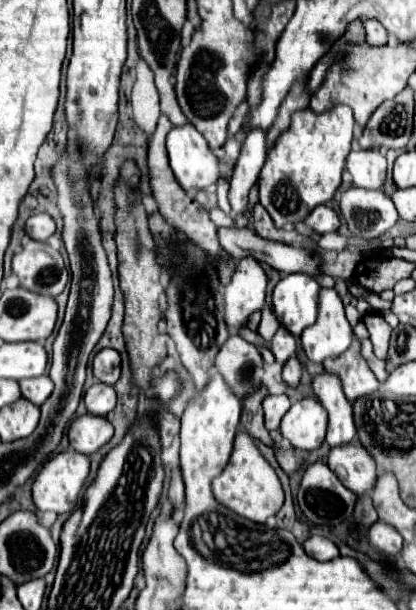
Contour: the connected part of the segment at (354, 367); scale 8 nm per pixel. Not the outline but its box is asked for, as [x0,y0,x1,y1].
[323,337,379,401]

